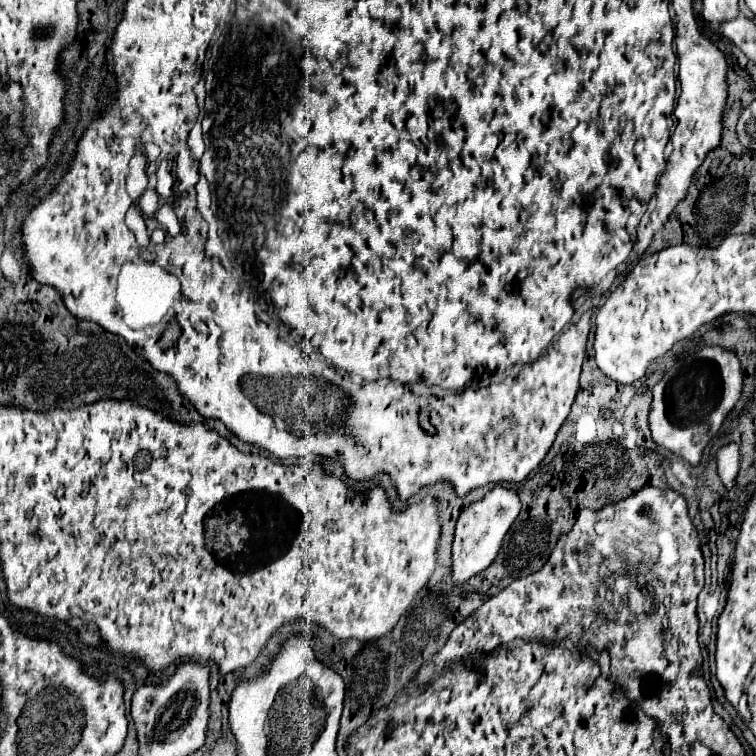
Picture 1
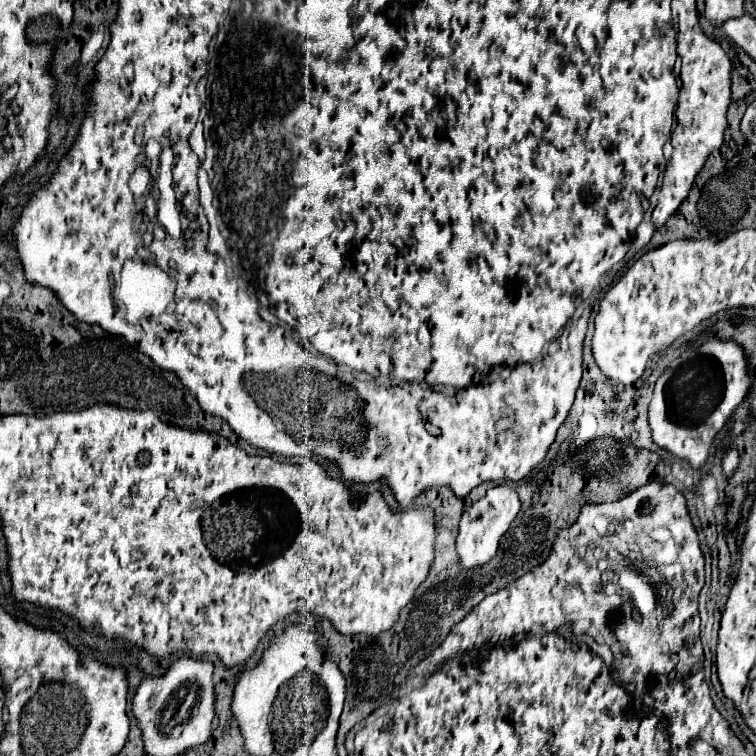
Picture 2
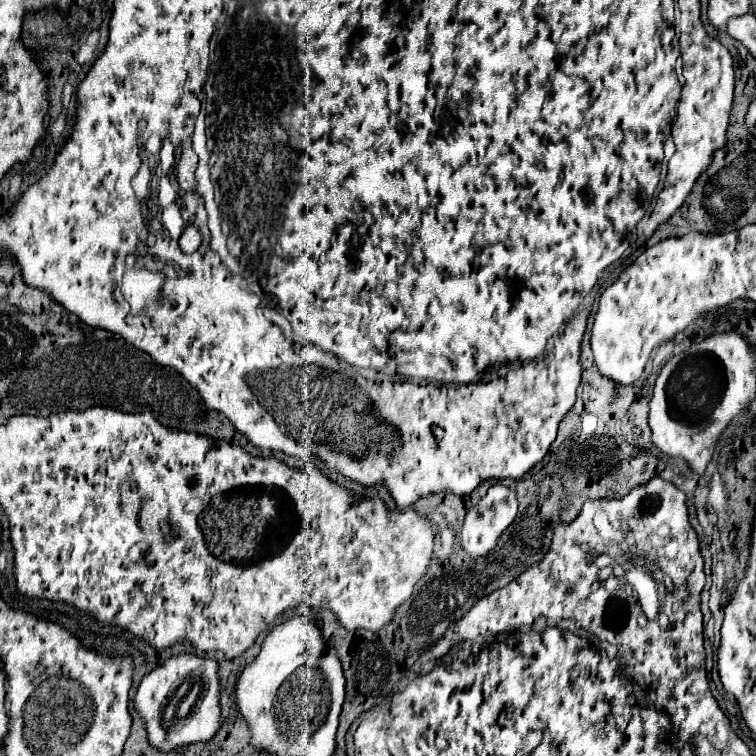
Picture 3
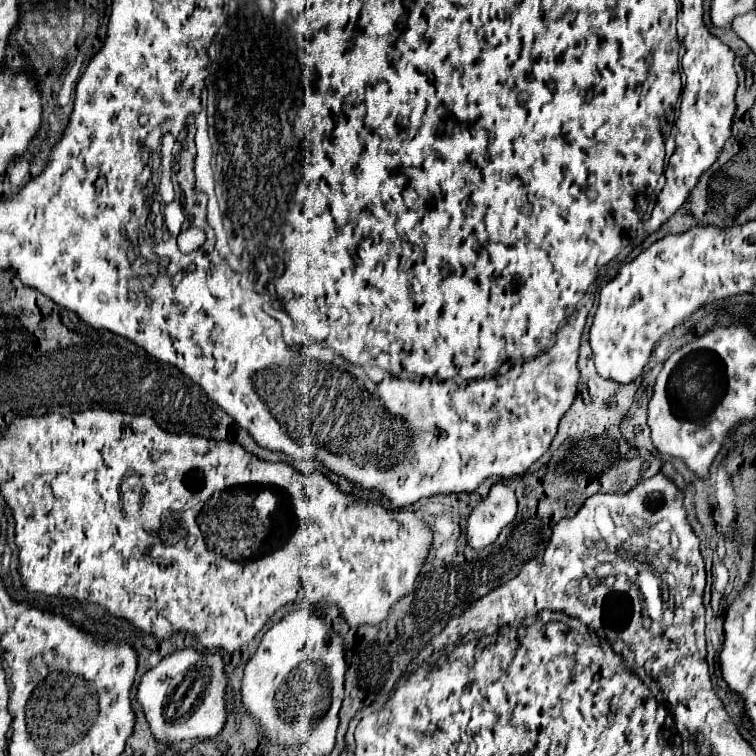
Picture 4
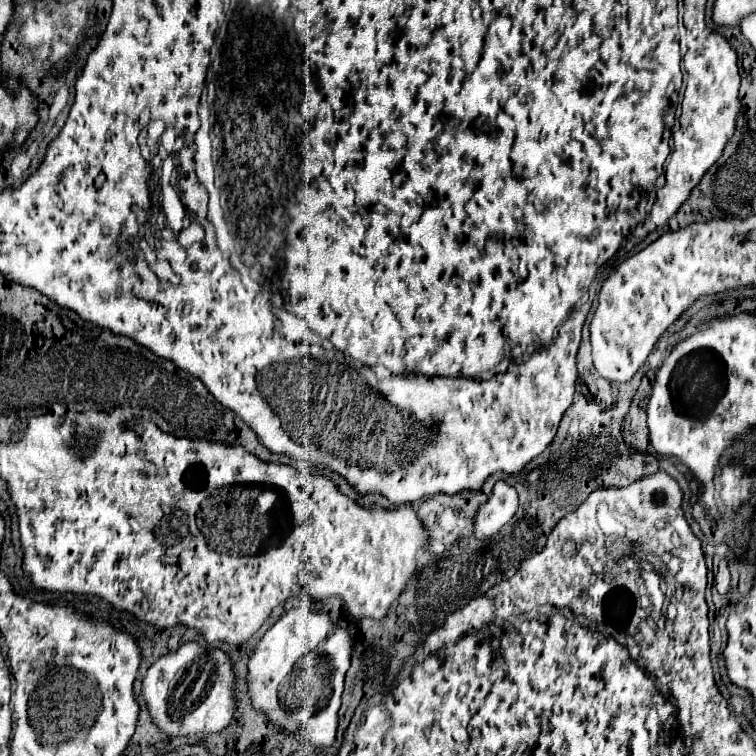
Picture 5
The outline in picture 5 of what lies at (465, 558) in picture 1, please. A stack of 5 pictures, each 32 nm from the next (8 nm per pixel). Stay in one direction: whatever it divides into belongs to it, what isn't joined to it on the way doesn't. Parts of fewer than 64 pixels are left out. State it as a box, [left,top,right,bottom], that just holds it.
[474,480,518,540]

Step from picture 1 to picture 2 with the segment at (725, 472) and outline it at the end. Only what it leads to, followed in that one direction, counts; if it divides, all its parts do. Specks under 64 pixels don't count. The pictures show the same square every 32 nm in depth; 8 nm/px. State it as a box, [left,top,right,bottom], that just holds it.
[722,446,738,476]

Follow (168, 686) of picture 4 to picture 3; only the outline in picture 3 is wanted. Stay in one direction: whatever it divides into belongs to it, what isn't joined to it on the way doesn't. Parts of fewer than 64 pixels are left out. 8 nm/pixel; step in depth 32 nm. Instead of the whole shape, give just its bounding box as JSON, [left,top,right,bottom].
[134,652,222,752]

